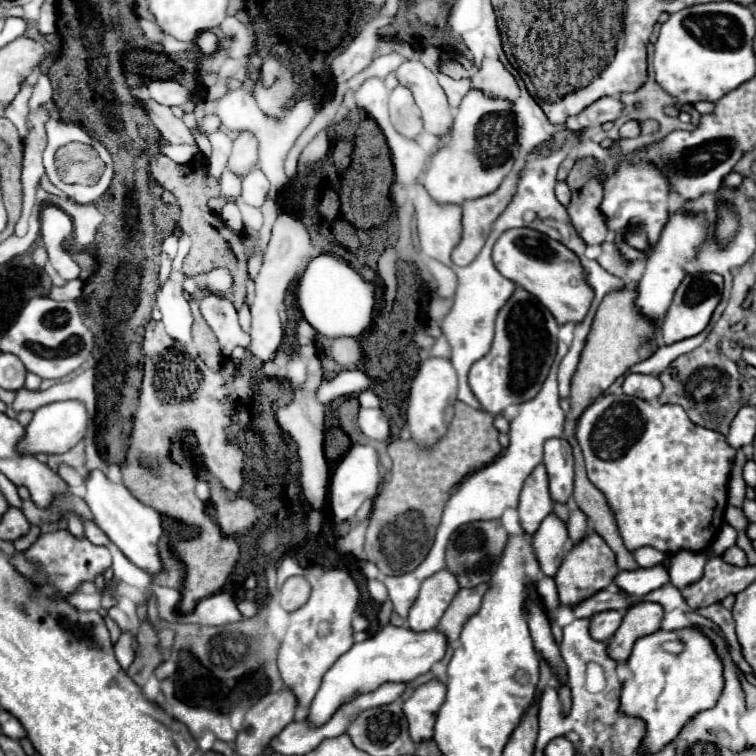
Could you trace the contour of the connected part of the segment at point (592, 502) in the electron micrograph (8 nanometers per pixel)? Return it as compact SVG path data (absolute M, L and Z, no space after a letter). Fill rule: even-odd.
M574 461L574 501L576 505L586 513L588 527L596 531L608 547L616 555L616 563L624 571L638 569L638 563L634 561L634 555L624 547L624 541L620 539L620 531L616 527L616 519L602 495L602 491L590 483L584 471L584 461Z

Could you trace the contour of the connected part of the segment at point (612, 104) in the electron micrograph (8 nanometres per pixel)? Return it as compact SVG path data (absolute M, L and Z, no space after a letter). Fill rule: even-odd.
M602 97L602 99L594 101L592 105L588 105L578 115L578 123L580 123L582 129L586 129L586 127L600 127L606 121L616 121L622 113L624 113L624 103L620 103L614 97Z

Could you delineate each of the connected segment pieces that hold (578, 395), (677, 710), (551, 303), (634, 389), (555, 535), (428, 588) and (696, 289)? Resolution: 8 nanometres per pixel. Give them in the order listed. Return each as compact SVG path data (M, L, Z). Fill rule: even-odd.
M628 289L612 291L604 297L604 301L600 303L600 307L596 311L596 317L592 321L592 329L590 329L586 345L584 345L584 351L580 355L578 369L572 377L570 411L566 413L566 423L564 423L564 439L572 447L578 445L576 437L574 437L574 425L578 421L578 417L582 415L582 411L588 405L592 405L596 401L596 397L600 397L618 377L622 377L628 371L628 367L642 361L642 355L638 351L640 341L654 339L654 335L656 335L656 327L652 327L652 323L648 323L648 319L638 315L634 299L636 299L636 291L628 291Z
M694 627L678 631L660 629L652 635L640 637L628 657L628 667L632 671L632 679L622 685L620 713L644 719L646 723L646 735L636 751L638 755L656 755L656 751L662 751L694 715L716 705L724 687L722 663L714 653L714 645ZM674 639L680 641L684 649L678 655L662 651L662 645Z
M528 227L508 229L496 241L492 259L494 259L496 269L506 279L512 279L516 285L532 293L544 307L548 307L548 311L554 315L554 319L560 325L578 323L588 313L590 303L594 299L594 291L584 281L580 259L560 241L554 241L548 235L528 229Z
M630 373L624 379L622 389L624 389L626 395L632 395L632 397L638 397L638 399L644 399L644 401L656 401L660 391L662 391L662 383L656 375Z
M550 513L540 529L532 535L532 547L534 547L534 555L538 559L540 571L546 577L554 577L560 563L564 561L564 543L568 539L568 531L566 525L554 515Z
M446 569L428 577L420 587L420 593L418 593L414 605L410 607L410 613L406 619L408 629L412 629L412 631L434 629L440 623L444 611L452 603L458 589L460 587L456 583L456 577Z
M694 273L694 275L686 275L684 281L680 283L676 295L674 295L674 301L662 321L662 339L666 345L672 345L672 343L678 343L678 341L684 341L688 337L694 337L698 335L700 331L706 329L718 301L722 297L722 277L716 275L716 273Z

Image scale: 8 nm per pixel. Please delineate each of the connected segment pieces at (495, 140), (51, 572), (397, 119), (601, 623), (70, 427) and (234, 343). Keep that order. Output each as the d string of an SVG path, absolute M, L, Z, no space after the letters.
M472 89L460 103L452 123L452 145L442 147L422 177L422 185L440 205L462 205L466 199L490 195L512 171L518 157L518 129L514 123L512 103L490 99Z
M56 531L40 535L38 541L24 553L32 563L42 565L42 571L58 587L60 593L72 593L82 581L92 581L98 573L104 573L112 565L108 547L96 547L88 539L76 539L68 531Z
M396 87L392 91L392 95L390 95L390 119L392 119L394 129L408 139L414 139L422 131L420 109L414 103L414 97L406 87Z
M602 611L590 619L590 635L596 641L608 641L620 627L622 613L620 611Z
M58 401L44 405L34 411L32 421L26 427L26 437L20 441L22 453L66 453L78 441L82 441L84 431L88 431L88 411L82 401Z
M204 295L200 311L206 323L216 333L224 355L230 355L238 345L246 345L246 333L238 325L238 315L230 299L218 295Z

